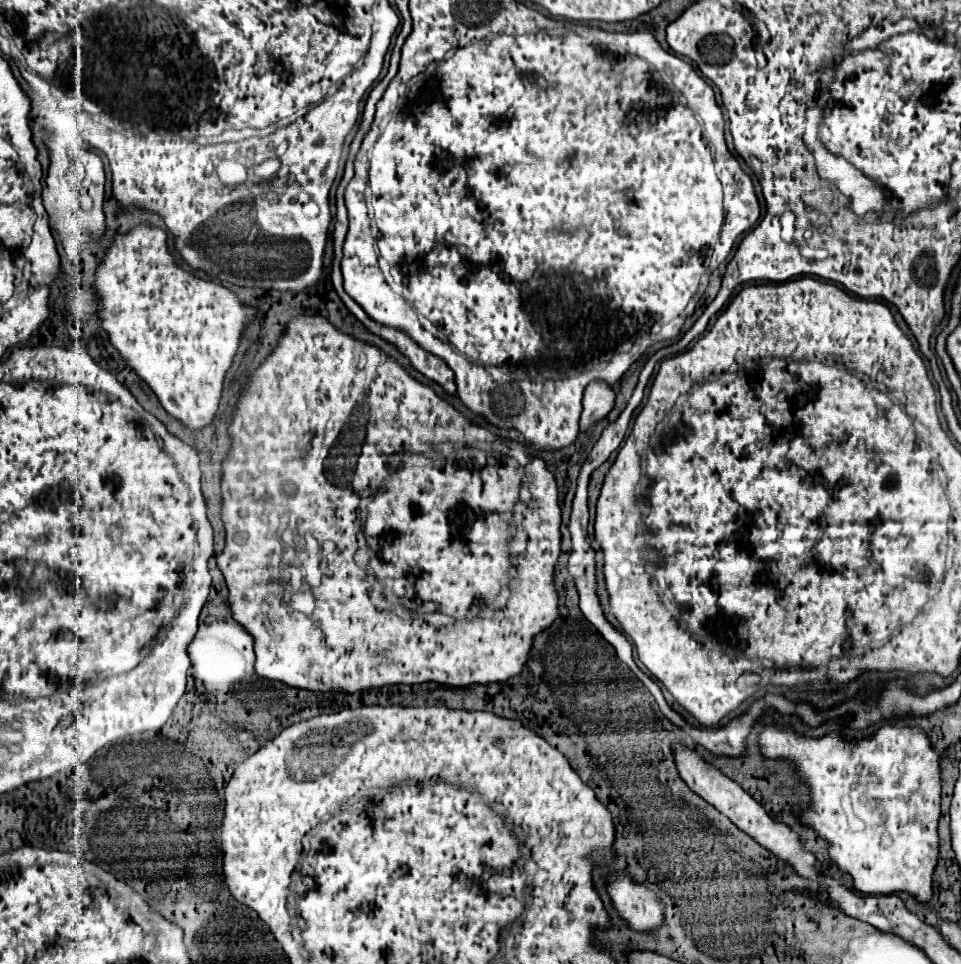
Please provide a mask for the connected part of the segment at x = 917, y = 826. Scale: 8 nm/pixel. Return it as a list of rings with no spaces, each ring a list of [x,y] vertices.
[[[766,726],[760,734],[766,758],[788,758],[808,784],[812,808],[802,812],[802,822],[812,826],[820,838],[830,842],[830,858],[840,870],[854,878],[854,888],[864,894],[908,892],[920,902],[932,896],[932,872],[938,862],[938,818],[940,818],[940,768],[938,754],[920,728],[882,726],[872,738],[850,744],[838,732],[826,738],[804,738],[790,730]]]

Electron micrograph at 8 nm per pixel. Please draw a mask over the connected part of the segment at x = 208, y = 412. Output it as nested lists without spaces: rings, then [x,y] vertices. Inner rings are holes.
[[[138,226],[126,236],[114,238],[112,248],[96,270],[96,292],[100,296],[102,328],[108,332],[104,340],[118,348],[120,363],[128,362],[136,370],[134,380],[139,384],[140,376],[154,390],[162,408],[182,426],[190,430],[206,428],[218,412],[226,372],[232,366],[246,320],[254,316],[254,308],[240,304],[236,294],[219,281],[196,278],[191,270],[177,264],[168,251],[167,232],[148,226]]]

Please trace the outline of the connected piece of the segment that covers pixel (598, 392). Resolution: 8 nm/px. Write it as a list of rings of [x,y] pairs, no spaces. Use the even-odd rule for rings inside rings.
[[[592,382],[584,390],[584,412],[580,418],[580,430],[586,432],[592,424],[606,418],[606,414],[614,408],[614,392],[604,382]]]

